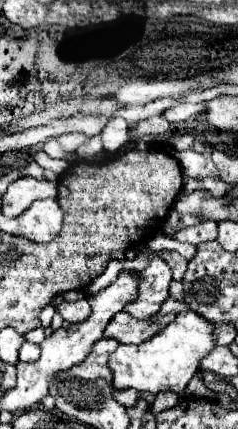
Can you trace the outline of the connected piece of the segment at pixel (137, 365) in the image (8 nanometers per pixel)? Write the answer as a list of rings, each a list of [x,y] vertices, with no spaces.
[[[194,311],[178,313],[176,319],[164,327],[158,335],[140,345],[120,345],[110,355],[110,371],[114,375],[116,389],[136,389],[136,391],[174,391],[184,393],[190,379],[196,375],[198,361],[202,361],[216,345],[214,337],[216,323],[210,323]]]

